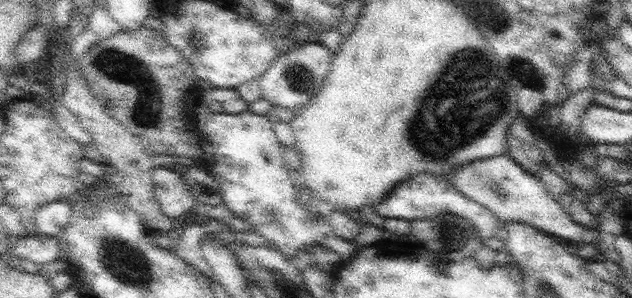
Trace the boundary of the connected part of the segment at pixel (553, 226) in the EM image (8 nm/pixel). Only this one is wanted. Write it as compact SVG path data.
M505 153L461 166L455 172L447 174L446 180L453 183L457 190L474 202L479 202L482 206L489 208L501 222L526 222L540 232L570 241L585 238L587 248L596 247L600 240L599 231L577 224L570 214L565 212L559 200L549 193L545 183L537 175L529 173L523 165L519 165L513 157Z

